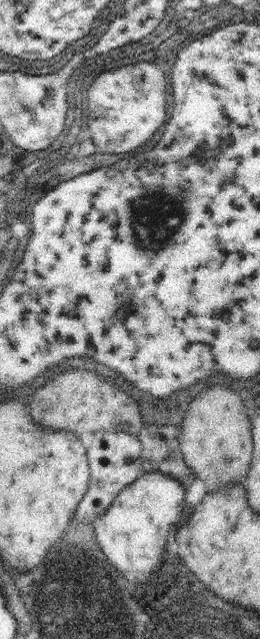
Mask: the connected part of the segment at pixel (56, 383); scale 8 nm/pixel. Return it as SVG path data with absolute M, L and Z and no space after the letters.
M66 370L54 376L54 380L48 380L32 394L28 406L34 424L50 428L52 432L70 432L78 438L84 434L94 436L96 432L126 432L138 436L142 430L136 402L88 370Z

